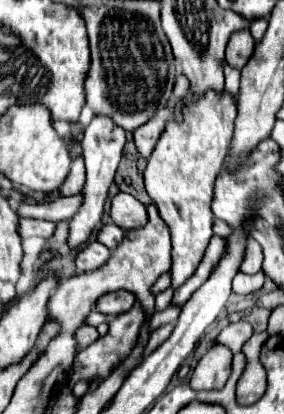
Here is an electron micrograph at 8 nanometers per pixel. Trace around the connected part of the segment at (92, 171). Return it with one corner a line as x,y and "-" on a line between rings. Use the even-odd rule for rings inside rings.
95,116
91,120
91,124
85,128
81,146
83,146
83,158
85,158
85,168
87,168
87,182
81,190
83,194
83,204
77,212
77,216
73,216
71,220
71,230
69,230
69,248
77,248
83,242
87,242
87,238
91,236
93,228
97,228
101,224
103,218
103,204
107,198
107,190
113,182
117,164
121,160
121,150
125,144
125,130
115,126
109,118
105,116

